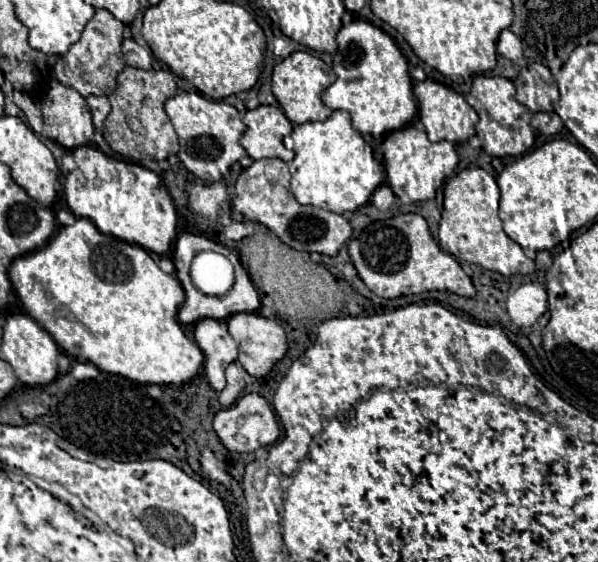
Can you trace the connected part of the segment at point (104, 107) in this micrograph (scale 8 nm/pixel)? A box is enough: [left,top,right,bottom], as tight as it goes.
[86,96,110,130]

